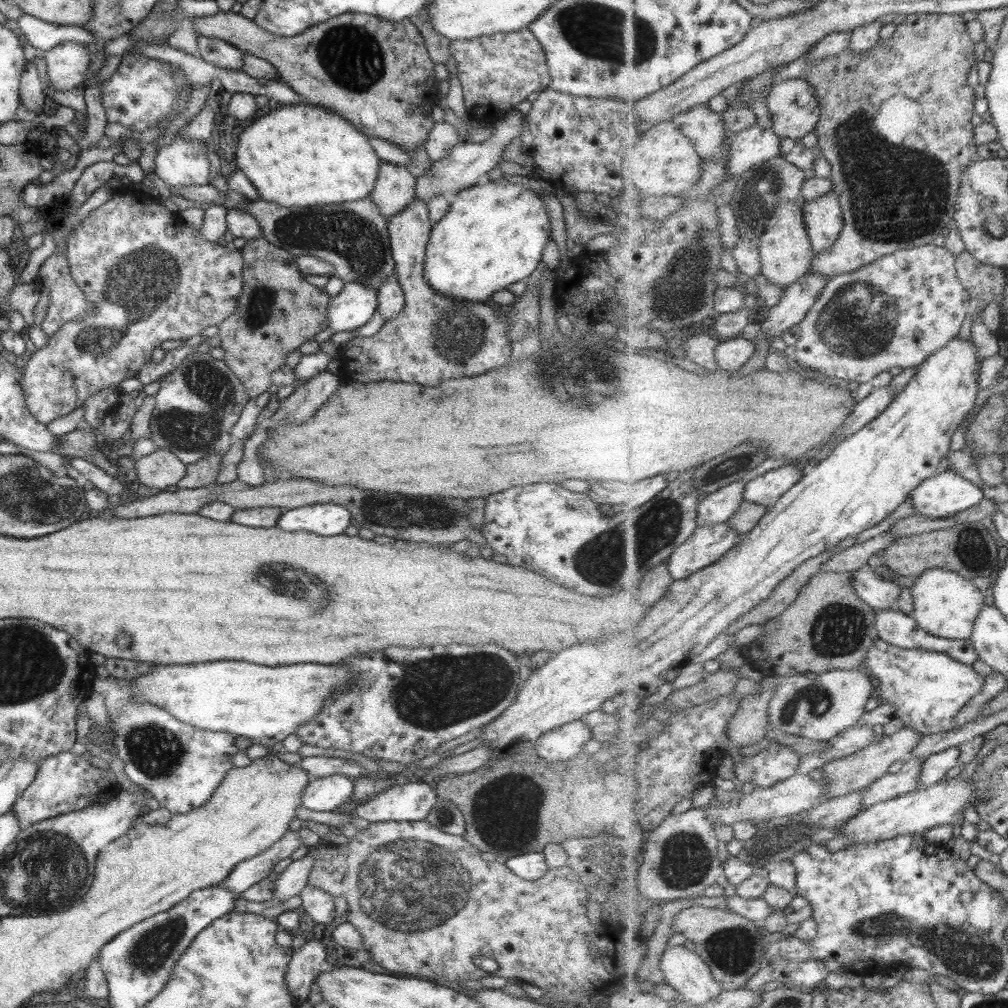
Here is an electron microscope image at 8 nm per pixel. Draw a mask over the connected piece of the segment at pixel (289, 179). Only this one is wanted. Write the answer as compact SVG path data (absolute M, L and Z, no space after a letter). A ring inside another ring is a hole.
M289 104L260 116L237 136L235 162L236 168L253 184L260 200L291 208L361 200L370 194L381 160L375 156L365 135L342 116L311 104Z

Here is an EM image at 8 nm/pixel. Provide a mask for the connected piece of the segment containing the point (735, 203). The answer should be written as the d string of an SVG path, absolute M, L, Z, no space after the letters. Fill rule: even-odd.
M779 156L752 167L741 178L737 191L732 193L731 206L737 215L737 228L741 233L741 239L749 239L759 244L761 236L765 234L767 222L773 217L775 208L783 201L795 201L802 194L802 186L809 170L803 170L795 166L784 156Z

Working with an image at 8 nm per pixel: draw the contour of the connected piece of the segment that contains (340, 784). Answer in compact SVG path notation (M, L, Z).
M340 774L309 780L299 795L300 806L314 812L336 811L351 797L353 787L350 777Z

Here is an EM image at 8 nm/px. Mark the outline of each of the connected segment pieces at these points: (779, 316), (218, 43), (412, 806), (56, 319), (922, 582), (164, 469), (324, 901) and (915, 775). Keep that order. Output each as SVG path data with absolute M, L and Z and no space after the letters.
M808 273L787 287L778 304L770 308L764 321L759 324L758 334L768 334L770 339L777 338L781 336L781 332L787 332L789 328L800 324L814 307L827 282L828 278Z
M197 35L197 52L205 62L223 70L242 70L244 53L231 46L228 42Z
M431 781L406 782L379 791L351 812L354 817L375 822L418 822L424 820L438 798Z
M54 252L41 264L36 279L39 286L49 289L45 317L40 328L47 337L53 336L66 322L90 312L90 304L69 274L66 255Z
M943 568L926 570L915 579L912 586L914 611L912 617L921 628L933 636L951 639L970 639L974 634L979 612L985 605L985 592L979 590L971 580L959 576L957 572L947 572Z
M158 448L148 455L139 456L134 461L134 469L141 485L161 491L181 481L186 464L168 450Z
M306 884L299 894L300 907L304 913L315 922L317 928L336 922L334 911L334 897L317 887L313 888Z
M910 758L904 762L903 767L896 773L887 773L862 790L862 810L867 810L874 804L897 798L898 796L913 792L922 786L922 775L925 760Z

